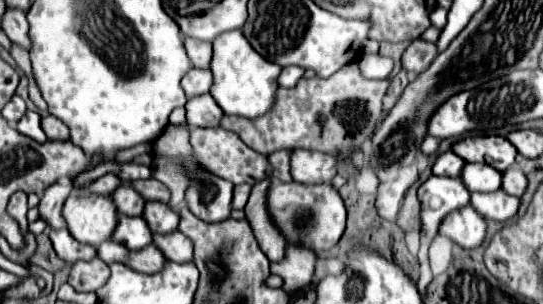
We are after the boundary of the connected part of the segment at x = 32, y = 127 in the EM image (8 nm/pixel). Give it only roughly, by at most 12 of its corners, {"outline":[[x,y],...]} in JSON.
{"outline":[[27,110],[17,122],[21,134],[45,142],[41,116]]}

